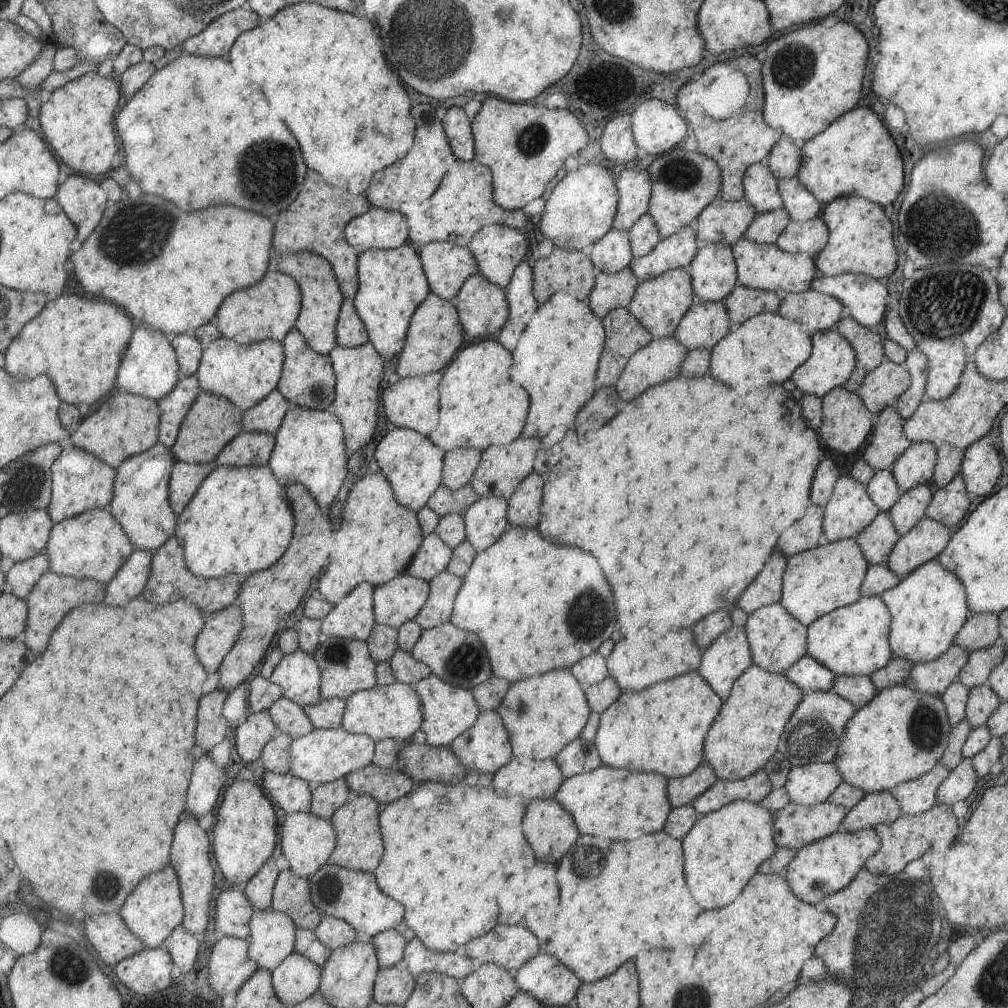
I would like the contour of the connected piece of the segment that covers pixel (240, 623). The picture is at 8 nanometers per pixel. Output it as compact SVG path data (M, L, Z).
M238 604L206 615L205 628L196 642L197 654L209 674L217 672L244 630L244 614Z

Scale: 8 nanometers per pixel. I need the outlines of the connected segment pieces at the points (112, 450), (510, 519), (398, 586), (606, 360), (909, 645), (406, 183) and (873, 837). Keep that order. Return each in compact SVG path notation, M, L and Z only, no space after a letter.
M118 389L92 415L73 429L71 445L96 454L118 469L124 460L147 452L160 443L161 410L154 399Z
M532 471L509 496L506 519L509 525L535 529L543 494L543 476Z
M406 572L376 586L372 594L374 622L398 628L421 610L428 592L429 581L413 578Z
M625 308L610 310L602 319L605 340L596 371L598 385L614 387L629 357L646 344L652 336Z
M931 559L930 561L927 561L924 565L918 567L915 571L912 571L909 575L901 578L901 581L897 586L884 590L879 596L890 614L888 645L890 651L892 652L892 656L897 658L904 658L905 660L912 662L912 664L931 662L934 658L941 656L941 654L943 654L943 652L945 652L947 648L953 644L954 636L957 634L957 631L961 628L961 626L963 626L965 619L969 618L969 615L971 614L966 603L966 592L962 587L962 584L954 577L953 574L945 571L944 568L938 563L937 559Z
M425 103L415 104L411 116L415 121L415 138L409 152L395 164L373 173L363 192L371 207L397 211L405 217L433 194L436 186L440 185L443 172L454 161L442 121L435 117L435 109Z
M840 829L797 850L793 860L787 864L783 878L799 900L814 906L825 896L848 886L864 867L865 860L876 854L879 848L880 841L874 829L851 833Z

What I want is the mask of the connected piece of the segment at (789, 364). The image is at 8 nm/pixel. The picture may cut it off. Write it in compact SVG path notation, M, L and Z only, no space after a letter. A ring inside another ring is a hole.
M759 313L734 326L710 350L709 374L725 386L737 390L757 390L764 382L745 382L747 378L767 378L779 384L790 378L791 373L811 354L810 335L802 331L799 322L779 316L778 313Z

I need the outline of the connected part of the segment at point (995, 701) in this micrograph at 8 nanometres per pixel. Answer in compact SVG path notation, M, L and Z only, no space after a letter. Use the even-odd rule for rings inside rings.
M987 686L969 688L964 708L964 719L971 728L985 725L989 715L999 706L1000 698Z

